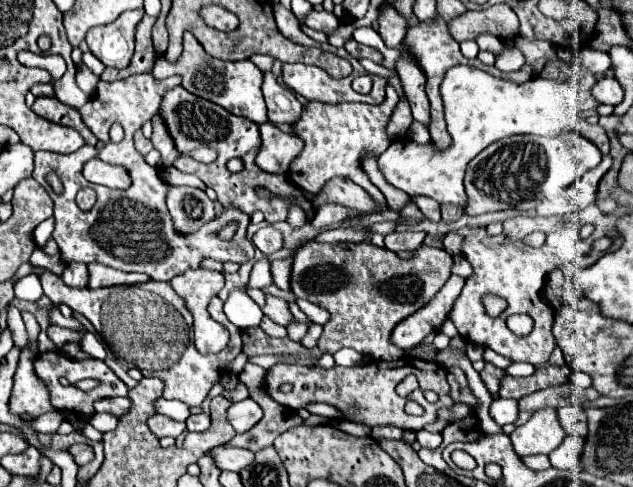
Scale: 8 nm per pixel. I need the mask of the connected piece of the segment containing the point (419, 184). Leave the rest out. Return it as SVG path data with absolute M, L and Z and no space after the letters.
M456 65L446 71L440 85L440 93L446 109L446 123L452 143L448 149L440 151L432 143L418 145L406 137L394 139L390 147L378 157L380 171L386 181L396 189L408 193L410 197L424 195L438 203L466 205L464 193L464 173L468 163L488 145L510 137L510 135L560 135L570 121L570 113L564 107L564 97L568 95L570 83L552 79L530 79L526 83L514 83L498 79L486 71L468 65Z

